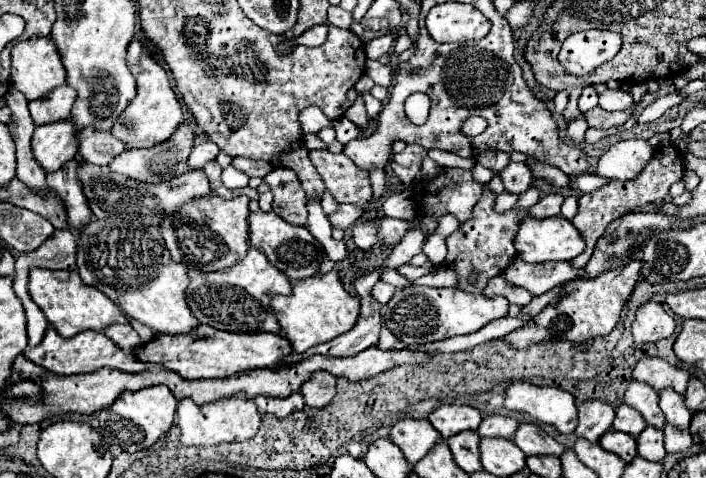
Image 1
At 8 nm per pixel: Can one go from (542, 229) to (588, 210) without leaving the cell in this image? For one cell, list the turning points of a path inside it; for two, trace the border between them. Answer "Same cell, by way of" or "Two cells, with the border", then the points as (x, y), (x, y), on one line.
Two cells, with the border (571, 261), (580, 256), (586, 246), (583, 235), (575, 228), (572, 221)

